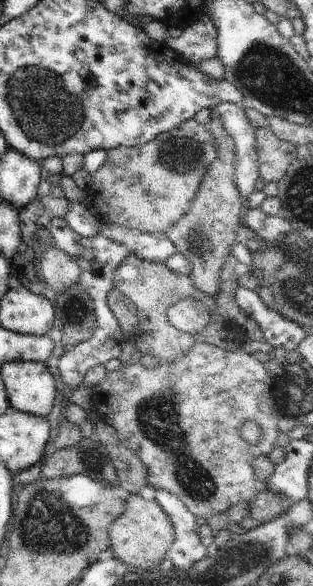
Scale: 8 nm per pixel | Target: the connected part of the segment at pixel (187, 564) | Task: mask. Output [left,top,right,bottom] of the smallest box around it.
[155,489,208,570]

